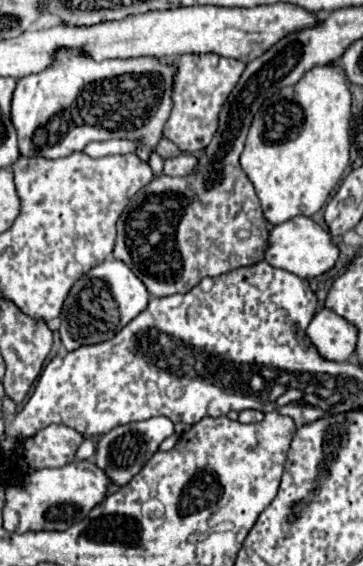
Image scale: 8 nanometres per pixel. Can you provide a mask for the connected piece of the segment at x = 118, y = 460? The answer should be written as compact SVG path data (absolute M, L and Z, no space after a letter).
M156 416L150 420L142 422L132 422L124 424L120 428L112 428L112 432L106 432L98 442L96 442L96 466L106 472L110 484L114 486L124 486L136 476L144 464L158 452L160 442L164 442L168 436L174 434L174 424L166 416Z

